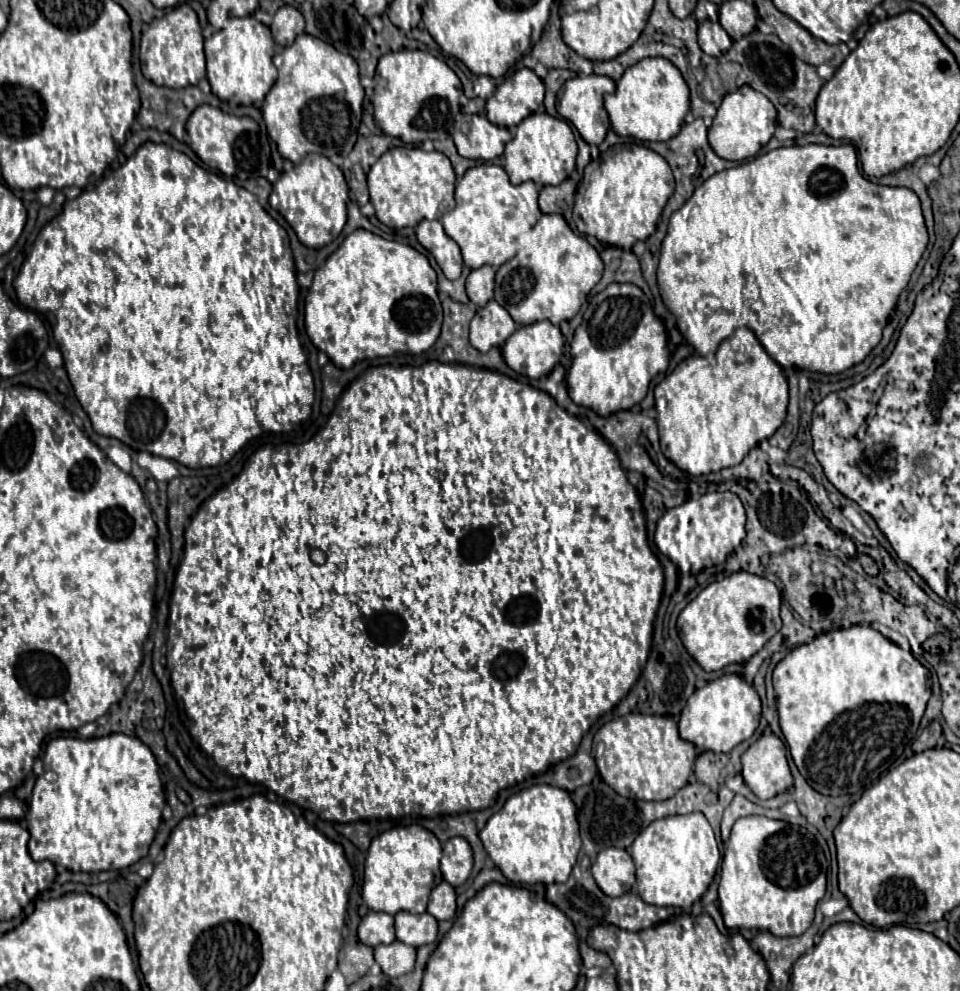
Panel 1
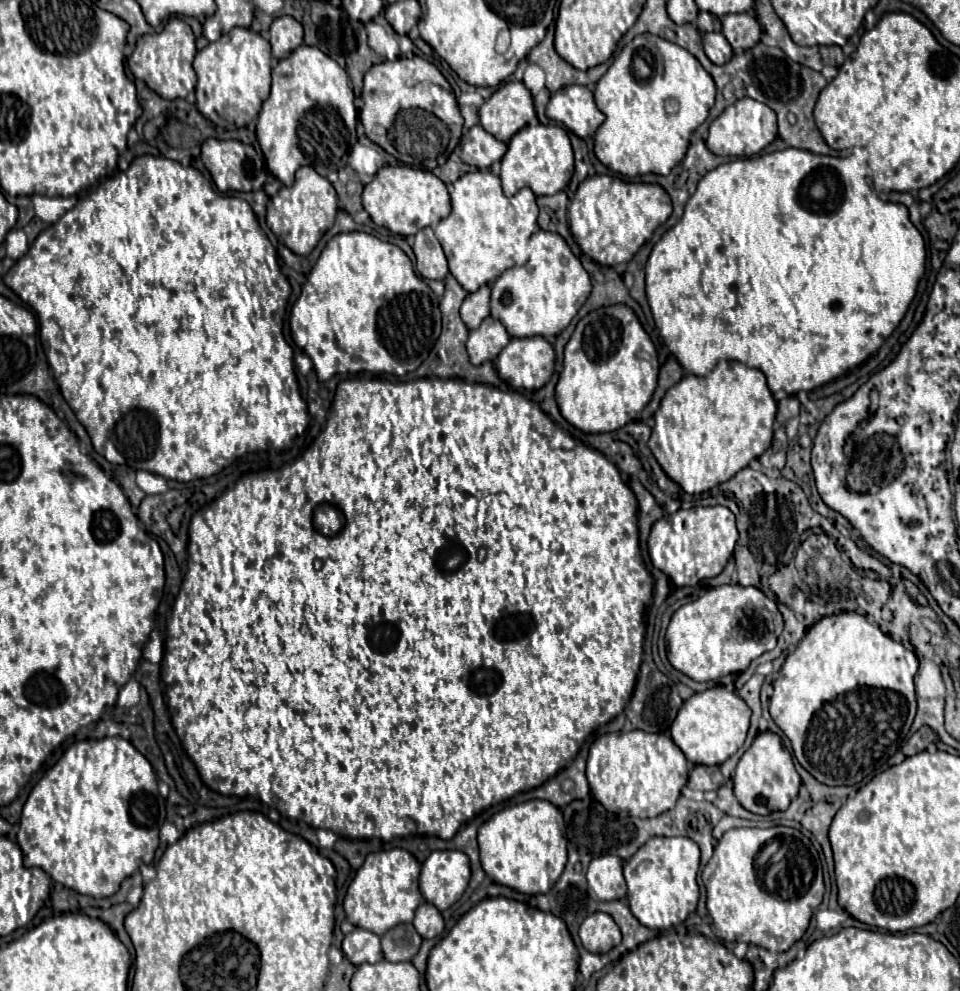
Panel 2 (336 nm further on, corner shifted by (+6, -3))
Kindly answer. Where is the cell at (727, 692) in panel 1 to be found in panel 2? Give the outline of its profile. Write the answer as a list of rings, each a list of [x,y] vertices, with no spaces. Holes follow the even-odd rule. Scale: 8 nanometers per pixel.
[[[713,686],[705,692],[693,694],[683,702],[681,712],[671,724],[671,738],[683,750],[685,758],[693,764],[717,766],[723,764],[731,754],[735,754],[745,742],[749,728],[749,706],[725,686]]]

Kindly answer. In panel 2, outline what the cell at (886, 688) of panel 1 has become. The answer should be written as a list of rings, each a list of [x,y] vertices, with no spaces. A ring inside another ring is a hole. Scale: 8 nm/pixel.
[[[841,612],[841,614],[833,614],[833,616],[825,616],[821,620],[817,620],[809,630],[807,634],[803,636],[803,640],[797,644],[797,648],[787,656],[785,664],[781,666],[781,670],[777,672],[775,680],[773,680],[773,696],[771,696],[771,702],[769,702],[769,714],[771,718],[775,720],[775,724],[783,730],[783,734],[791,740],[791,746],[793,746],[793,754],[795,758],[799,760],[799,764],[811,774],[815,776],[819,782],[827,784],[827,786],[841,786],[843,782],[847,786],[851,784],[857,784],[861,782],[863,778],[867,778],[869,774],[875,774],[879,772],[879,768],[883,764],[887,764],[887,760],[901,748],[901,744],[907,740],[907,734],[909,734],[909,728],[913,724],[913,718],[915,718],[915,710],[917,710],[917,704],[915,704],[915,684],[913,684],[913,676],[917,674],[917,668],[919,668],[919,662],[917,662],[917,656],[913,650],[907,650],[901,642],[895,642],[891,636],[883,634],[879,630],[879,626],[875,622],[869,622],[865,616],[861,614],[855,614],[855,612]]]

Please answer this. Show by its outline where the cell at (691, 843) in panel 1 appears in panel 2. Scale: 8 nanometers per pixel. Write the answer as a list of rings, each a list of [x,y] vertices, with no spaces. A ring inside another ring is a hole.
[[[651,838],[623,866],[623,874],[627,880],[627,898],[633,916],[643,926],[653,930],[671,928],[671,924],[675,926],[685,922],[687,916],[695,912],[699,902],[697,872],[699,848],[691,838]]]

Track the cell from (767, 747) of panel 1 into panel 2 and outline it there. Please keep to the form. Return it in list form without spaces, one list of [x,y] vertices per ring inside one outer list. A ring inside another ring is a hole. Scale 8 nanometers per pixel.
[[[761,732],[761,734],[757,734],[753,744],[745,750],[741,760],[737,762],[733,784],[735,784],[735,788],[733,788],[735,796],[745,810],[767,816],[771,812],[789,808],[791,800],[799,792],[801,778],[793,766],[791,754],[785,750],[781,738],[773,732]]]

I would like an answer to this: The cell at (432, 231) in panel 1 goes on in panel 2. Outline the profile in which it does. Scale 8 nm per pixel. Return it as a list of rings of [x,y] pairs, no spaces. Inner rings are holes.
[[[423,228],[423,230],[419,230],[415,234],[413,252],[415,252],[415,258],[417,258],[415,268],[423,278],[443,280],[449,274],[447,258],[445,258],[443,248],[437,242],[437,238],[435,238],[431,228]]]

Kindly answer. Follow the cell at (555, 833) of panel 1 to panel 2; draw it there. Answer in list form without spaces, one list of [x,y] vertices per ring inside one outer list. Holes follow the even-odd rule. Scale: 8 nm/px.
[[[529,800],[497,812],[479,828],[481,866],[501,886],[521,894],[545,894],[561,876],[567,862],[567,840],[563,838],[563,816],[547,800]]]

